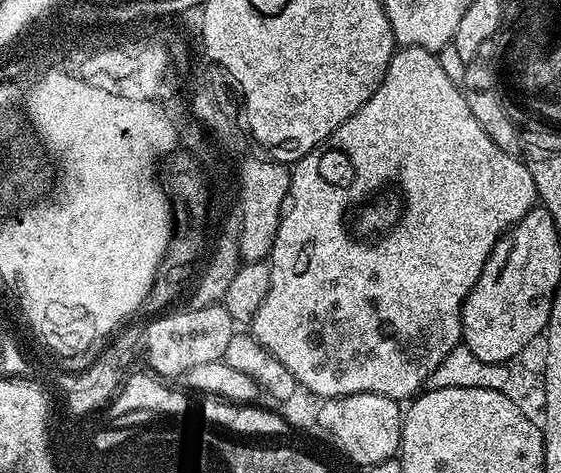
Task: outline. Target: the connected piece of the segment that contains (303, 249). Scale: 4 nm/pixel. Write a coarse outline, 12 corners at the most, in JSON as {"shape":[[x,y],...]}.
{"shape":[[434,50],[292,166],[251,332],[401,403],[539,198]]}

